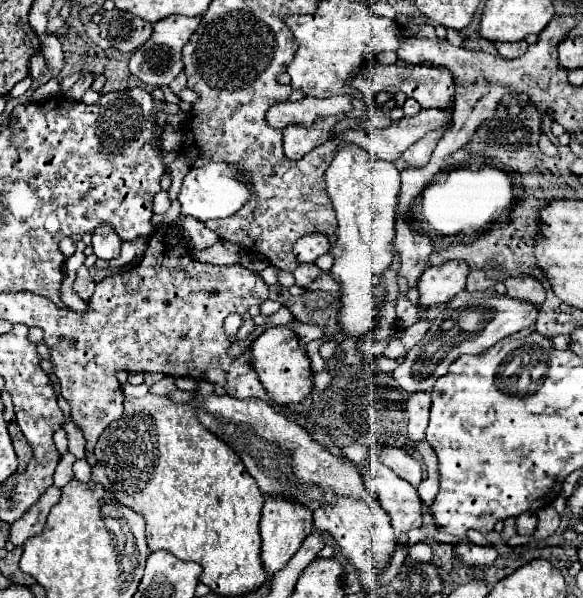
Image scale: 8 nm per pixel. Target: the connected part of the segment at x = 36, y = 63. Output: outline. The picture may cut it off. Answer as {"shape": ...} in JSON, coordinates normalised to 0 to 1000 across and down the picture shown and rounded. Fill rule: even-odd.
{"shape":[[[72,87],[62,89],[50,104],[50,120],[60,134],[69,129],[79,115],[79,107]]]}

